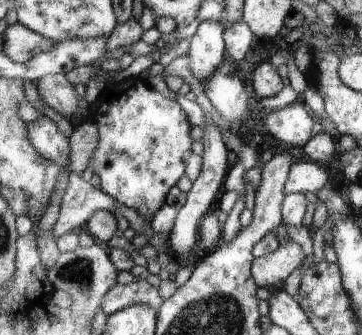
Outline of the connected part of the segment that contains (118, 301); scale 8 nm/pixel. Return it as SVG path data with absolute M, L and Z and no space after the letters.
M155 280L132 282L127 285L115 284L101 302L102 310L107 317L133 304L150 305L159 308L163 298L159 295L159 287Z

